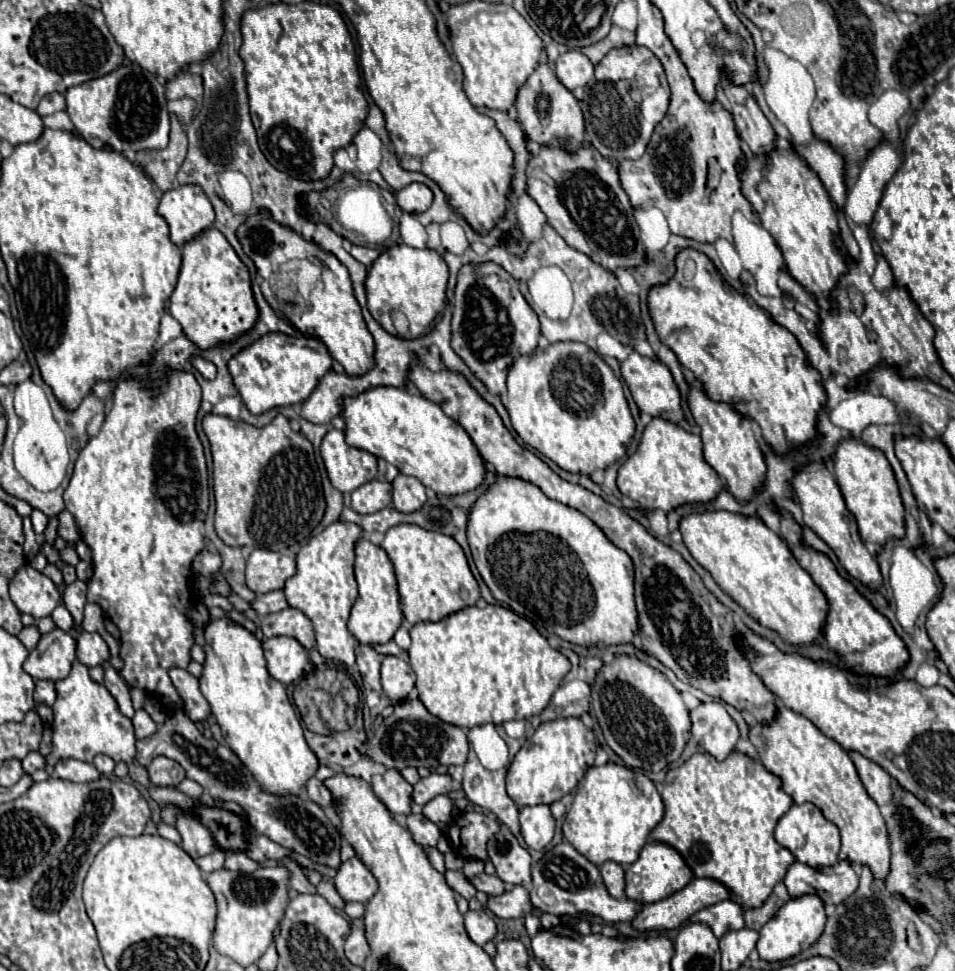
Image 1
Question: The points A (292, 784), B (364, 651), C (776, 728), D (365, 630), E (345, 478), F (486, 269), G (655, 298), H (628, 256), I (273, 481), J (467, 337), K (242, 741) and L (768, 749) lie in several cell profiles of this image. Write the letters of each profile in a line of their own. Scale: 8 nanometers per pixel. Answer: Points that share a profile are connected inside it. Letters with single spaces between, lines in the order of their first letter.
A K
B
C L
D
E
F J
G
H
I

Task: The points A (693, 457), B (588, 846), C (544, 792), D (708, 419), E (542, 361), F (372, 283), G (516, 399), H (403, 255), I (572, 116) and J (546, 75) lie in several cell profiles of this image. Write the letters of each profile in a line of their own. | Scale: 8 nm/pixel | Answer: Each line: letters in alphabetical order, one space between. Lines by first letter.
A
B
C
D
E G
F H
I J

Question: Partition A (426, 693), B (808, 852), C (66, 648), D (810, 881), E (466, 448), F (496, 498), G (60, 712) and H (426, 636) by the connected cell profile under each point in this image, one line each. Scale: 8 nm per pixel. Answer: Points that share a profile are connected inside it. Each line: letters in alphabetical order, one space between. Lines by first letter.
A H
B
C
D
E
F
G

